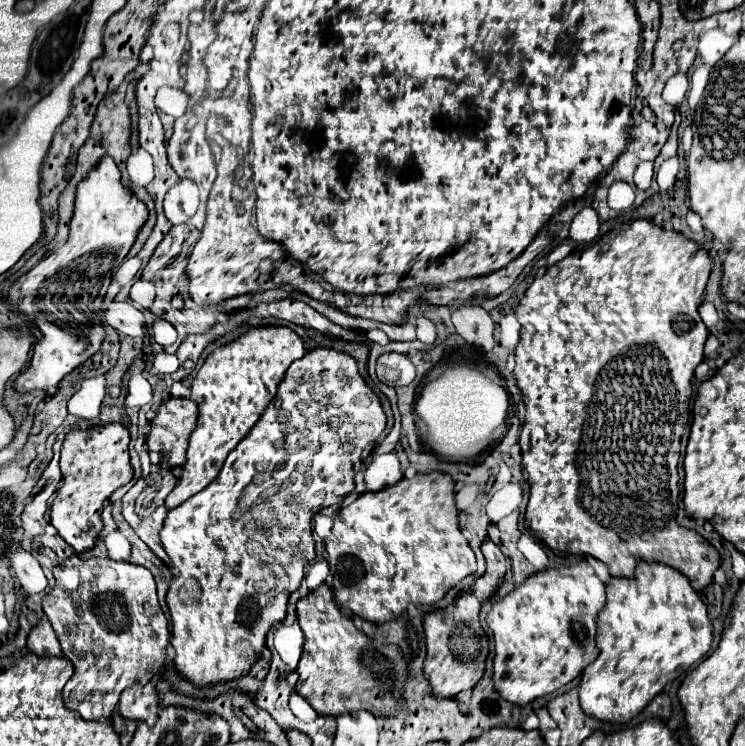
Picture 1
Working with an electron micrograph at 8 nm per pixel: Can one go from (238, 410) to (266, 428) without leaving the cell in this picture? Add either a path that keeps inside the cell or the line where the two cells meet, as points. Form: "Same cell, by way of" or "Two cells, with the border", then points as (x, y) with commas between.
Two cells, with the border (223, 465), (228, 454), (252, 431), (252, 428), (263, 416), (266, 408), (274, 401), (279, 385), (283, 382), (285, 376)

